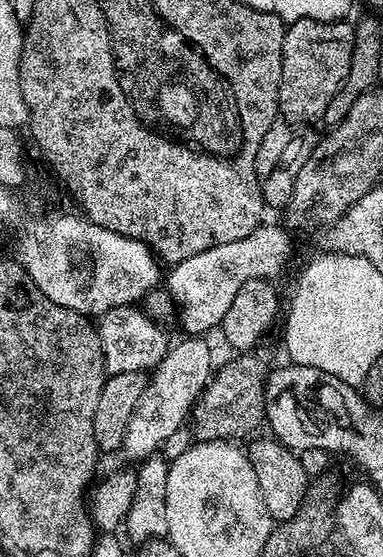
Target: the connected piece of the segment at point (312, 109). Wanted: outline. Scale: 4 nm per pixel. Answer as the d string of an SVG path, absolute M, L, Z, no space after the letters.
M347 19L318 22L317 20L293 20L285 27L282 42L282 78L278 86L279 115L289 124L312 126L312 123L323 121L326 106L330 106L330 98L338 94L338 86L346 82L346 74L350 74L350 58L354 54L355 27Z

